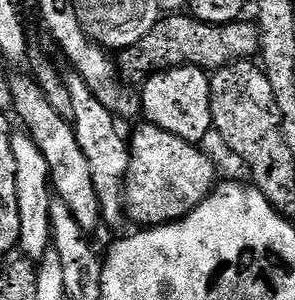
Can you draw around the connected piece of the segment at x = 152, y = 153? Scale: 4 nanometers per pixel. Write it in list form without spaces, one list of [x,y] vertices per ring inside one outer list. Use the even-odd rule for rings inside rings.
[[[144,121],[142,125],[137,127],[135,135],[130,135],[129,138],[131,159],[129,160],[125,191],[125,214],[130,221],[132,218],[137,224],[136,227],[139,228],[164,226],[166,222],[175,222],[189,212],[193,212],[193,208],[197,208],[208,198],[217,185],[215,166],[211,163],[210,156],[198,145],[187,143],[181,137],[175,136],[149,121]]]

